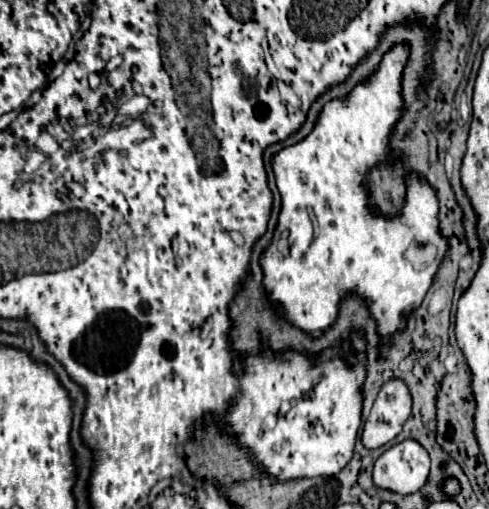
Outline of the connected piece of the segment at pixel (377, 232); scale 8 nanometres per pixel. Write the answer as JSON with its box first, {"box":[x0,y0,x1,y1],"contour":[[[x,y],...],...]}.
{"box":[261,44,447,344],"contour":[[[397,44],[389,54],[385,54],[379,72],[369,78],[369,82],[359,84],[347,100],[331,100],[325,104],[313,132],[303,142],[283,148],[273,158],[273,172],[283,200],[275,234],[289,234],[289,254],[283,256],[275,242],[265,250],[261,256],[261,268],[265,272],[263,286],[269,292],[273,304],[279,306],[281,314],[285,314],[305,332],[311,332],[311,336],[319,336],[323,328],[331,326],[337,318],[341,296],[345,292],[355,292],[367,298],[371,314],[377,320],[379,334],[387,344],[387,336],[403,326],[405,316],[421,304],[447,252],[447,240],[439,234],[439,206],[435,192],[429,184],[421,182],[417,174],[407,178],[407,204],[401,216],[387,220],[381,216],[371,216],[367,210],[367,194],[363,188],[365,174],[371,166],[379,164],[387,156],[387,138],[391,126],[399,118],[401,72],[407,56],[407,44]]]}

